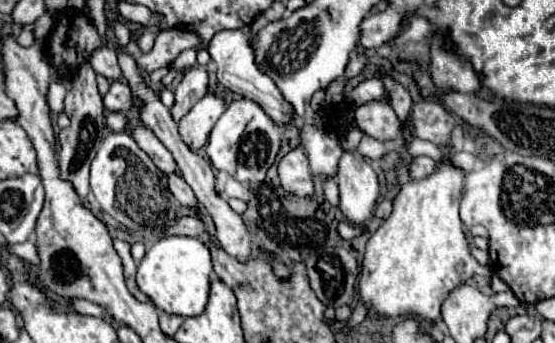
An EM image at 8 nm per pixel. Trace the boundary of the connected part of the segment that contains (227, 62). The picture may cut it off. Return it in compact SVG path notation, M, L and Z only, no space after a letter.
M218 31L218 35L214 35L214 39L210 39L208 43L208 53L218 67L218 81L224 87L244 95L246 99L256 101L266 111L266 115L270 115L278 123L288 123L294 117L294 109L284 101L282 93L272 83L272 79L266 73L258 71L252 39L244 31Z

